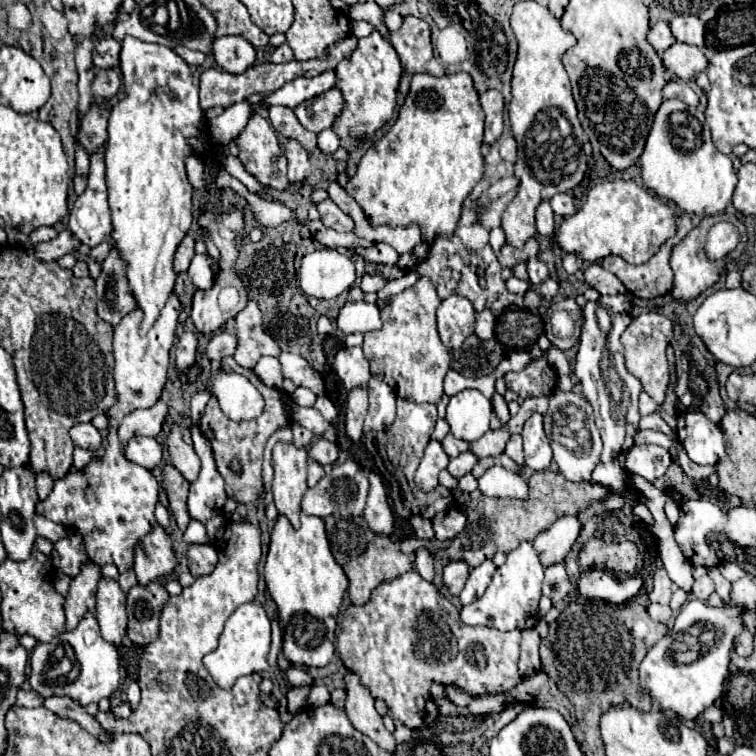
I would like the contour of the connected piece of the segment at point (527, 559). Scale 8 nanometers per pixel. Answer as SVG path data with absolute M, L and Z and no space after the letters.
M530 541L520 543L514 551L508 553L506 563L496 569L492 583L488 585L486 593L474 601L472 605L466 605L460 613L464 625L476 627L496 627L500 631L510 629L528 629L538 623L538 601L542 597L542 579L544 579L544 567L540 563L538 551Z

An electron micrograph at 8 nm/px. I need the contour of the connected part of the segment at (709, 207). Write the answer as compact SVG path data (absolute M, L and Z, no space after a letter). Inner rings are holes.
M668 99L660 105L660 109L654 117L652 133L648 135L644 153L640 155L644 185L650 187L652 191L656 191L658 197L674 201L678 207L682 207L688 213L718 215L726 209L728 201L732 199L734 187L738 183L732 159L714 147L714 143L710 139L710 129L706 125L702 125L702 145L700 147L696 147L694 151L674 147L670 141L670 123L668 123L668 117L674 111L692 111L694 113L694 109L690 109L680 99Z

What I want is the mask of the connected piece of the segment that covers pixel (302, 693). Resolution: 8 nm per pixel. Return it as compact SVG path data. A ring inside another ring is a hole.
M292 687L290 691L288 691L288 695L286 695L286 699L288 699L288 711L292 713L292 715L296 715L296 713L300 713L304 707L306 707L306 699L308 699L308 689L310 687Z

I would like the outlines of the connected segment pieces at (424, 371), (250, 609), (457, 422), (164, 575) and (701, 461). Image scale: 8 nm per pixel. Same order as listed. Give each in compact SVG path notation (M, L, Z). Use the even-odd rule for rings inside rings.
M420 277L418 283L396 295L382 315L382 329L364 333L364 357L370 363L370 373L392 387L396 397L412 403L438 405L444 391L442 381L450 369L450 355L444 349L436 331L436 309L440 299L430 279Z
M244 603L228 617L224 631L220 635L218 649L204 657L204 665L210 671L212 679L222 689L230 689L234 685L234 681L242 675L268 671L268 661L266 661L268 651L270 651L270 619L262 605Z
M464 389L450 397L446 407L446 421L456 439L476 441L490 429L492 405L478 389Z
M158 525L146 539L142 549L136 551L134 571L138 585L146 587L152 581L168 579L174 575L176 569L176 557L170 543L170 537L166 531Z
M686 411L678 415L678 439L688 457L698 465L716 465L726 453L722 429L702 411Z

